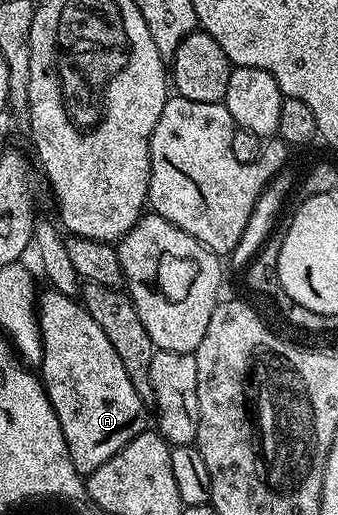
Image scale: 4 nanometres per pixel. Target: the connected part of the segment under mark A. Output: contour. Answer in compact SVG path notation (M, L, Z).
M46 288L46 291L41 291L36 305L38 327L42 333L42 387L60 420L72 464L79 474L89 476L96 468L100 468L100 464L112 460L112 456L116 456L116 452L120 452L124 444L128 444L136 435L147 429L147 403L136 392L136 388L132 388L132 380L128 380L128 372L124 372L124 364L120 364L116 348L112 348L108 336L104 336L104 328L100 328L96 320L92 320L92 316L77 297Z

